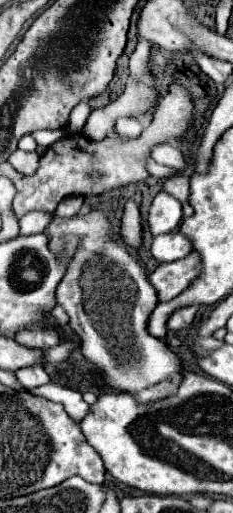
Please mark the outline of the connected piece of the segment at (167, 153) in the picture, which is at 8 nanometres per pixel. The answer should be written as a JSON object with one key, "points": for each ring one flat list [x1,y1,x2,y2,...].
{"points":[[165,143,165,145,157,145,157,147,153,147,151,157,153,157,157,163,167,165,167,167,173,167,173,169,177,169,177,171,183,171,183,169,187,167,183,153,181,153,177,147,167,145,167,143]]}

